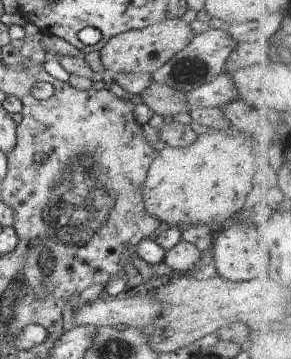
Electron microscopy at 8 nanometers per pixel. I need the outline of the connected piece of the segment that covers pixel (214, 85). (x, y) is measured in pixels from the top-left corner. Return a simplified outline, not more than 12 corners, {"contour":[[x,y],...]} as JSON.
{"contour":[[231,73],[189,91],[190,108],[240,101]]}

